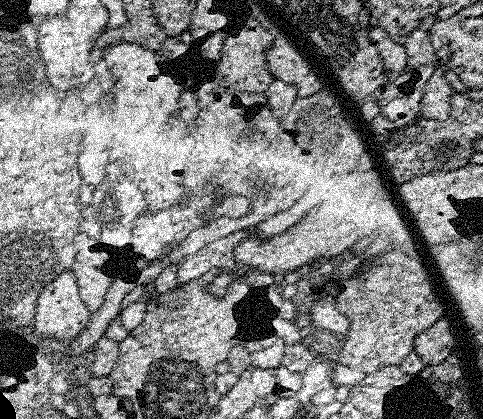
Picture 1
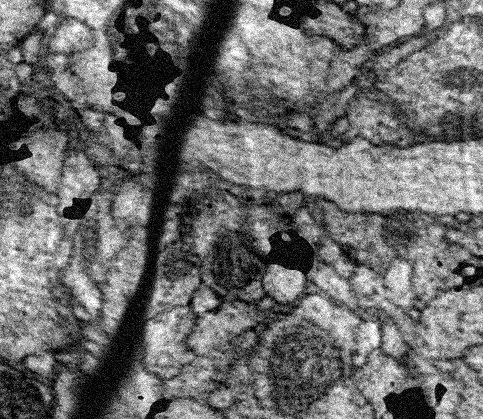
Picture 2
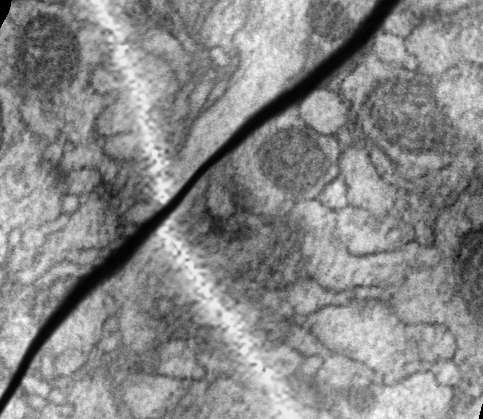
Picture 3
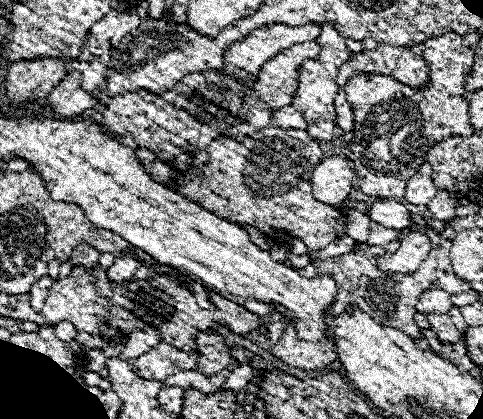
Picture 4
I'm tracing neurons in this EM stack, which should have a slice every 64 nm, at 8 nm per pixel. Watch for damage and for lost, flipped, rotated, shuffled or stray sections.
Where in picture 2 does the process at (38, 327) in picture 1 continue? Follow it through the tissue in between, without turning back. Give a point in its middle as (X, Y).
(39, 153)

